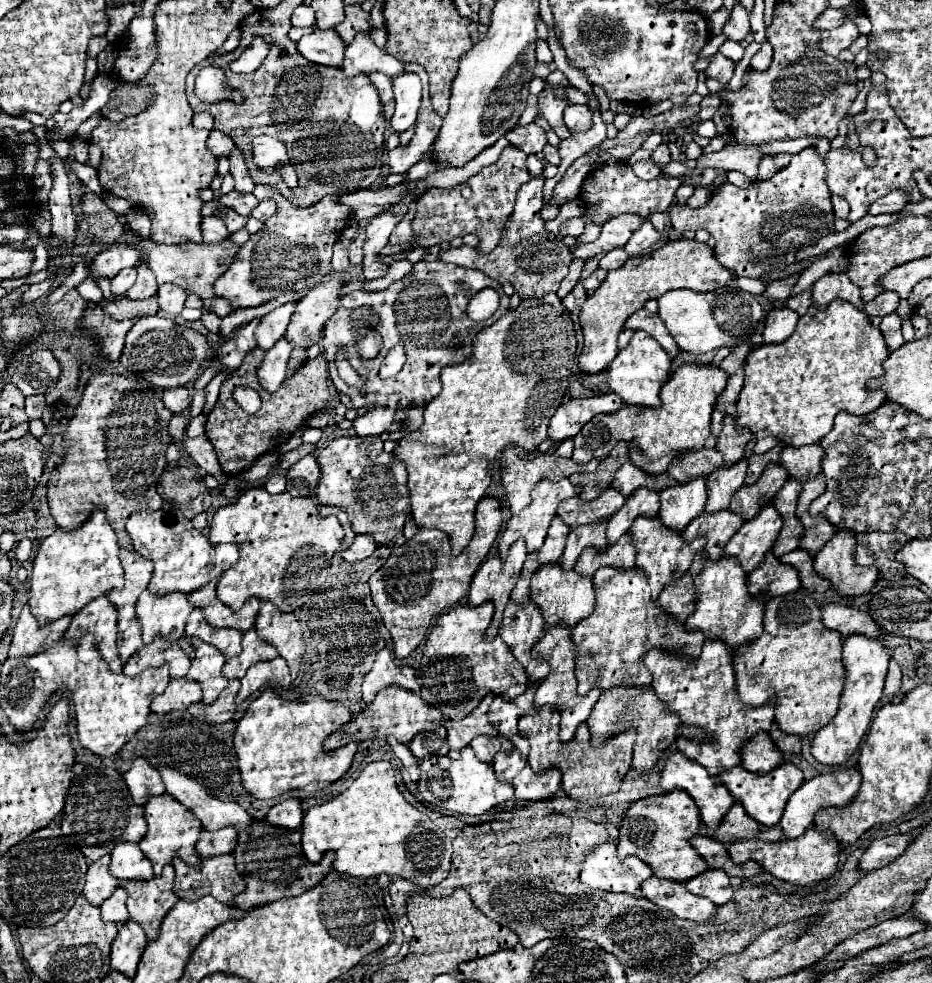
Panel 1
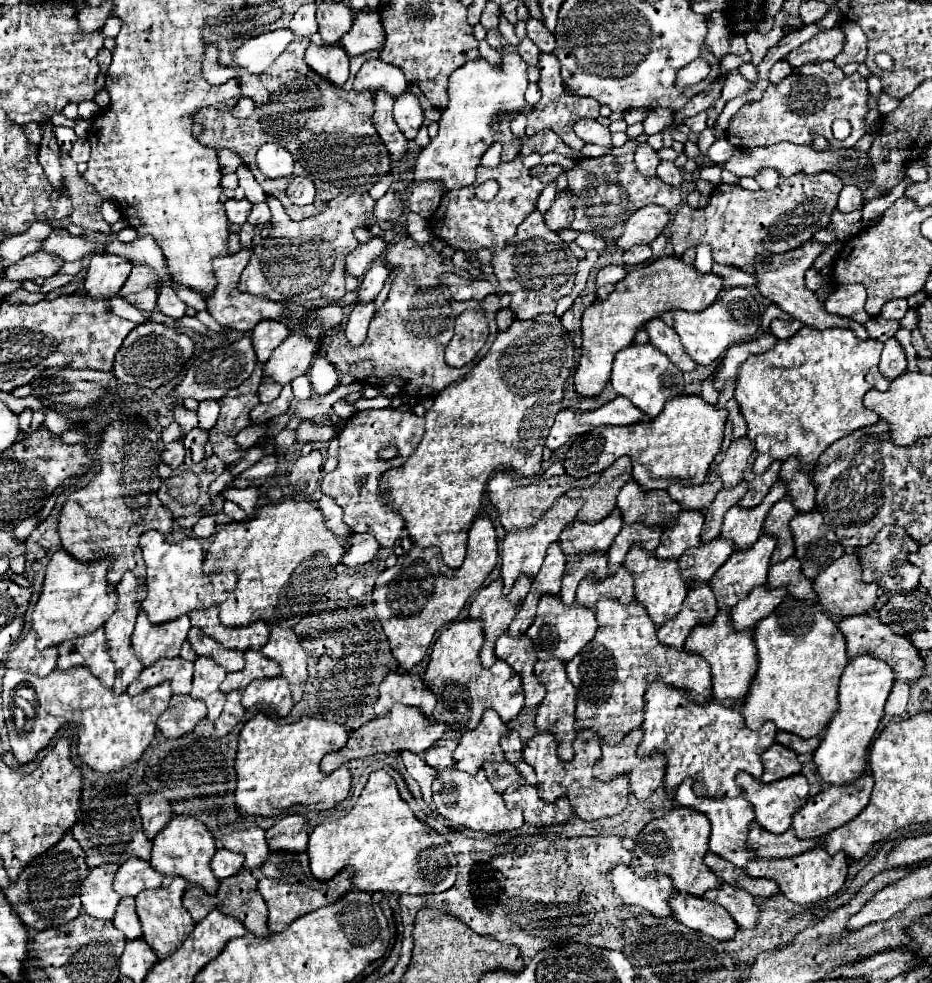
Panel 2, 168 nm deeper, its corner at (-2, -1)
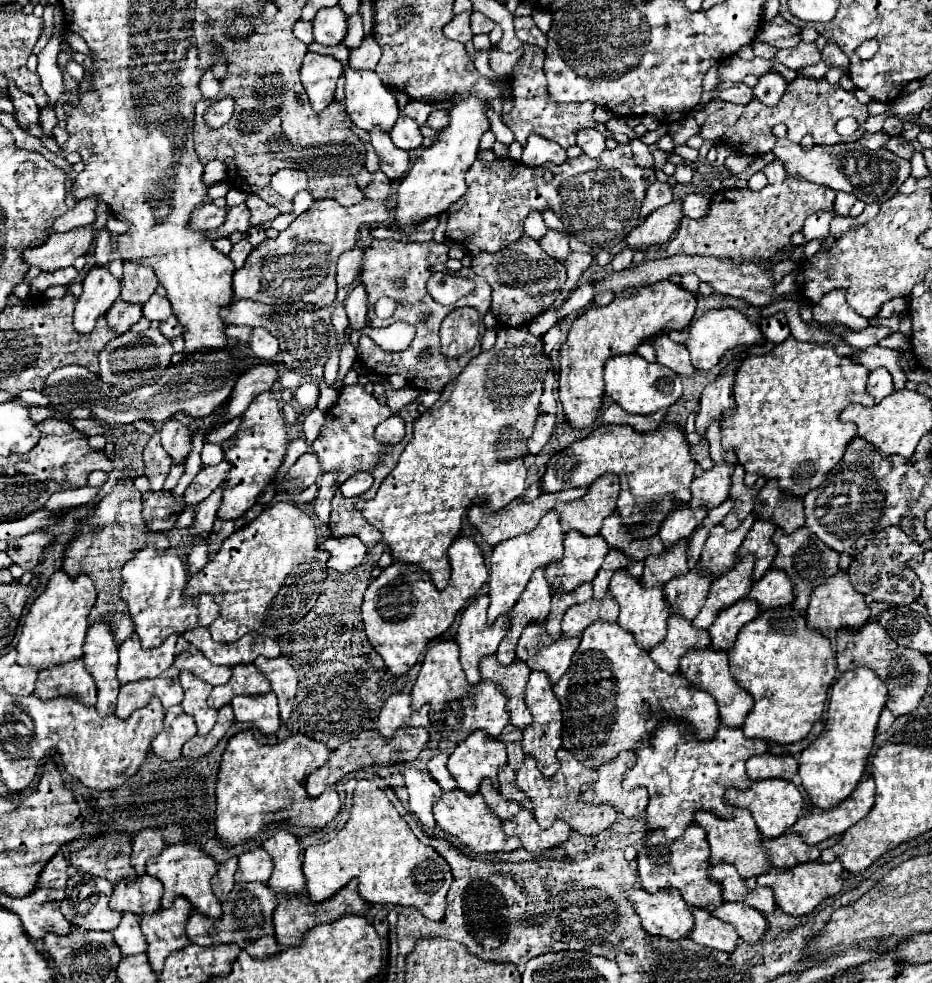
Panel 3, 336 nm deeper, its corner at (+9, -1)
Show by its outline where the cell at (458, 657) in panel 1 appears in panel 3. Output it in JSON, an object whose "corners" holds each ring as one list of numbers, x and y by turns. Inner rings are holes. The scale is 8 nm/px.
{"corners":[[442,639,428,647,412,689,412,709,418,711,424,703,428,703,430,723,444,739,460,743,476,729,486,729,490,737,498,737,504,725,510,721,506,701,508,699,488,679,482,679,478,685,468,685,460,665,458,643,454,639]]}

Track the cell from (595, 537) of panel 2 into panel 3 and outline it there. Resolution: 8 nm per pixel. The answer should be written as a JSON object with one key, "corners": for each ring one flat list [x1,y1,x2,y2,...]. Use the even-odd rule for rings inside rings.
{"corners":[[570,531,564,539,564,555,560,561,552,561,546,567,546,579,554,589,572,591,584,581,592,581,602,567,608,545,602,535,582,535]]}

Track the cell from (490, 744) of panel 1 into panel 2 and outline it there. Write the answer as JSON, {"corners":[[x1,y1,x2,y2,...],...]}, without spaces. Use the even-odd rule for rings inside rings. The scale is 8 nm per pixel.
{"corners":[[503,761,503,763,485,763,483,771,485,771,487,779,491,781,493,789,497,793,501,793,501,795,507,791,507,787,511,783,519,783,519,779,523,779,519,775,519,771,515,771,515,767,511,763,507,763,507,761]]}

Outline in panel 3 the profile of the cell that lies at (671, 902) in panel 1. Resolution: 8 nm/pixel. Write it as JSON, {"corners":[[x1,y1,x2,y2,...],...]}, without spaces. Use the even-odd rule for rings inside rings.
{"corners":[[690,907,690,913,694,915,694,929,690,931,690,939,694,943,706,945,710,949,718,951,734,951,738,945,736,929,714,915,710,911,700,907]]}

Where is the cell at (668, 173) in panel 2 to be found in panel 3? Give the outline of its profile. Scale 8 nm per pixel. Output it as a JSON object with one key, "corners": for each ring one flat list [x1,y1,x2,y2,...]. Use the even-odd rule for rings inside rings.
{"corners":[[654,181,648,187,646,201,642,203,640,219,644,219,644,215,650,215,654,209,658,209,662,205,668,205,672,201,674,201,674,197,672,197,672,185,670,183,662,183,662,181]]}

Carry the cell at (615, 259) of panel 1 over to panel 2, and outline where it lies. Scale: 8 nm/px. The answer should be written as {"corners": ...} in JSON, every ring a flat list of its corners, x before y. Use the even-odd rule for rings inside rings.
{"corners":[[609,265,605,269,601,269,597,273,597,287,599,285,605,285,605,283,619,283,623,277,627,275,627,269,623,265]]}

